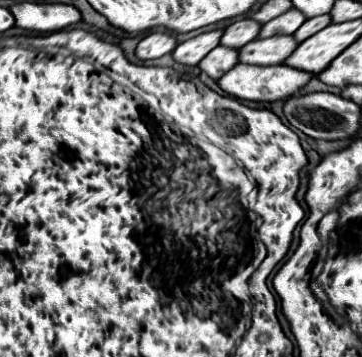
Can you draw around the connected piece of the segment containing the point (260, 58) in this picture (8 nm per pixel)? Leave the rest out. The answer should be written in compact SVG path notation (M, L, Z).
M275 35L269 39L255 39L239 49L239 63L249 65L281 65L295 49L297 41L291 35Z

